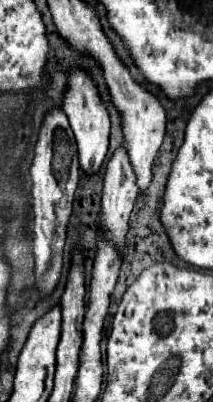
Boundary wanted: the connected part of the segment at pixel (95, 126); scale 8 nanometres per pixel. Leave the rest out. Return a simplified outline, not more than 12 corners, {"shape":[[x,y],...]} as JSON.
{"shape":[[71,69],[63,111],[79,167],[91,177],[109,151],[109,113],[93,79]]}

